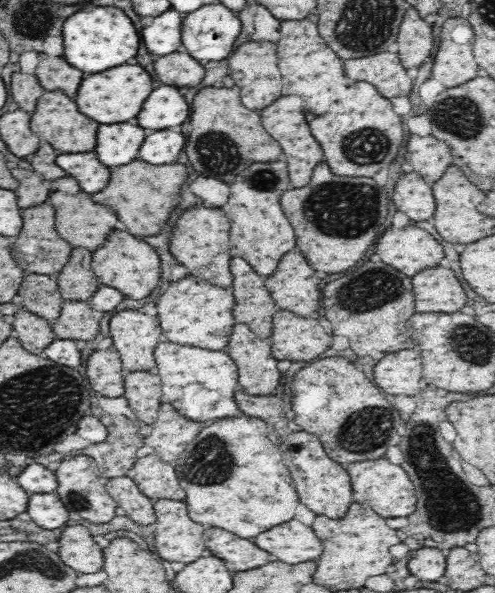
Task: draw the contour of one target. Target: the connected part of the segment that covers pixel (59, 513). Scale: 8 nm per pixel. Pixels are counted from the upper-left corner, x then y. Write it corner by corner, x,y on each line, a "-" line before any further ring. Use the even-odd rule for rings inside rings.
55,492
29,495
26,511
38,527
53,530
65,528
65,523
73,516

